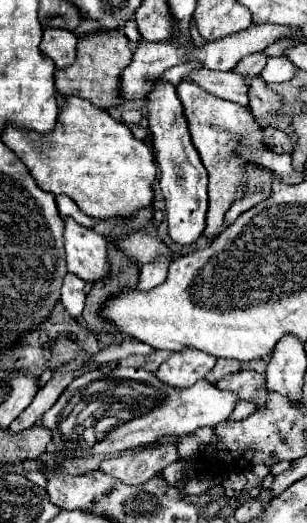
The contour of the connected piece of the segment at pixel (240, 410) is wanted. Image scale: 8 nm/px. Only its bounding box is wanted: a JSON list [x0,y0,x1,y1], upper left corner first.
[227,401,255,421]

